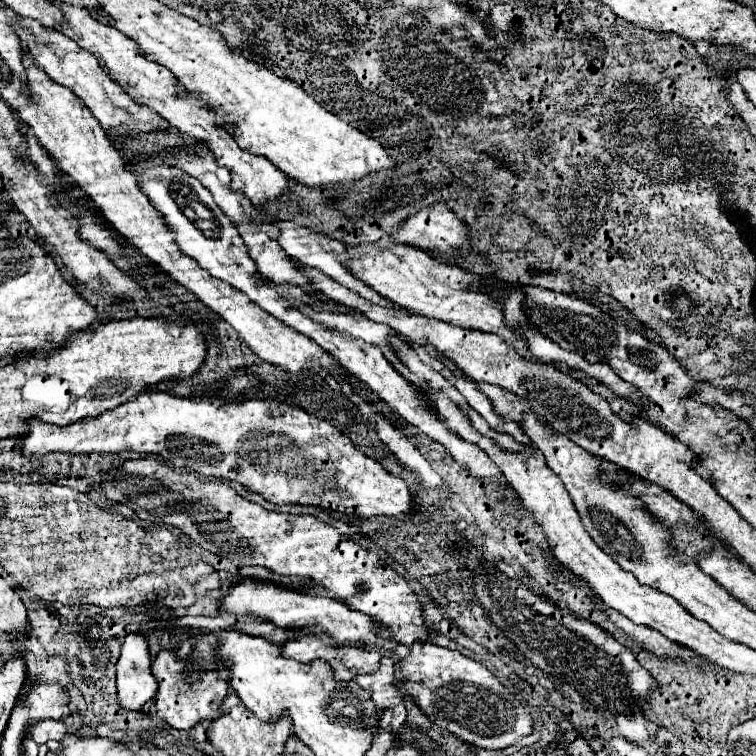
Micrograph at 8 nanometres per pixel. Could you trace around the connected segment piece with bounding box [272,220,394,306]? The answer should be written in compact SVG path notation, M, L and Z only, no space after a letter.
M274 220L272 224L280 230L278 244L286 250L286 254L288 254L290 258L296 258L296 260L300 260L300 262L304 262L304 264L308 264L308 266L314 266L314 268L322 270L326 276L330 276L332 280L340 282L342 286L346 286L346 288L350 288L350 290L362 294L362 298L368 298L370 302L376 302L376 304L380 304L380 306L394 306L388 298L382 298L380 294L376 294L376 290L372 290L372 288L366 286L362 280L358 280L356 276L352 276L352 274L350 274L350 272L348 272L348 270L346 270L346 268L344 268L344 266L334 258L334 256L338 256L336 252L344 252L344 250L346 250L346 246L344 246L340 240L334 240L334 238L326 236L326 234L316 234L312 228L298 226L296 222Z

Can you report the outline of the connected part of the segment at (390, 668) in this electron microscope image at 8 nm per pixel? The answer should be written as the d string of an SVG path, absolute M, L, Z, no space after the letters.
M383 657L380 668L375 672L358 675L355 682L360 686L360 680L363 680L367 690L372 696L372 702L376 708L386 710L390 708L394 712L392 718L392 730L394 734L406 720L406 710L404 710L403 694L396 687L395 661L391 657Z

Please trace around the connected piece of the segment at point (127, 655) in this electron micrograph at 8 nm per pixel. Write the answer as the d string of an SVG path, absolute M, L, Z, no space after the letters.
M128 634L116 664L118 704L124 710L142 710L156 696L158 684L150 672L148 644L138 634Z

